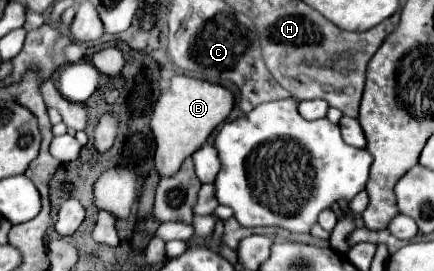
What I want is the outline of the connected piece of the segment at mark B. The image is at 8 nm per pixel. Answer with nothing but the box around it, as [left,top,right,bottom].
[152,76,234,176]

